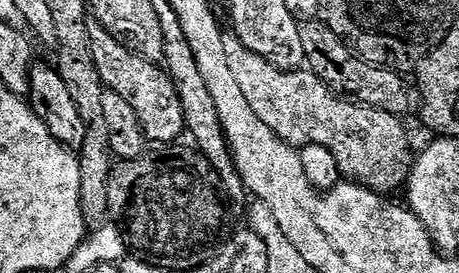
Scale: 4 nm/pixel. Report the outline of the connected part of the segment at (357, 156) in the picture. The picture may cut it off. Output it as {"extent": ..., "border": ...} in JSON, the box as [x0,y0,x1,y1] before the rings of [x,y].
{"extent":[224,34,413,194],"border":[[[234,34],[224,35],[225,62],[229,62],[229,71],[234,75],[237,86],[241,86],[241,94],[245,94],[246,101],[253,108],[253,114],[261,118],[269,130],[277,138],[292,146],[316,144],[325,146],[329,154],[339,167],[338,175],[344,181],[362,184],[372,192],[391,194],[394,188],[402,189],[406,185],[413,167],[413,152],[407,141],[407,132],[403,129],[404,121],[398,116],[389,114],[384,108],[371,108],[368,104],[360,104],[350,98],[336,94],[328,84],[315,77],[310,70],[284,70],[267,63],[265,58],[253,54],[248,50],[239,37]]]}

